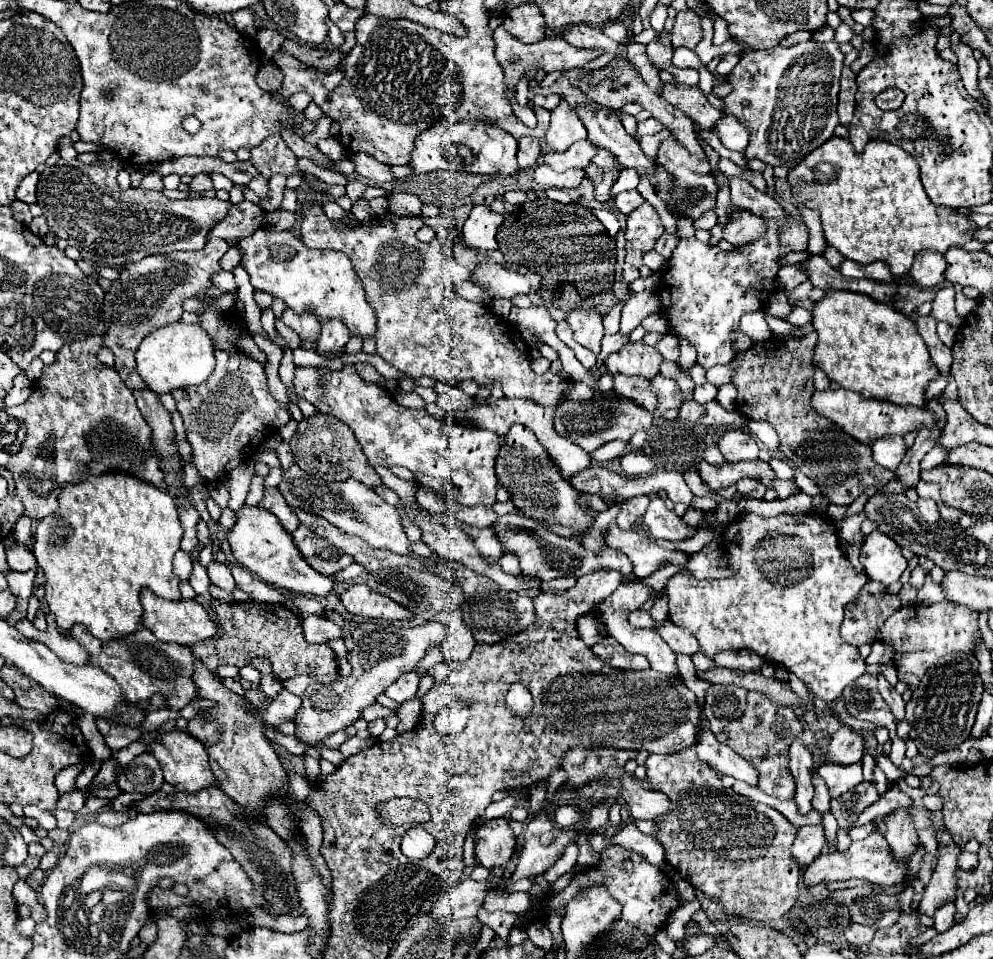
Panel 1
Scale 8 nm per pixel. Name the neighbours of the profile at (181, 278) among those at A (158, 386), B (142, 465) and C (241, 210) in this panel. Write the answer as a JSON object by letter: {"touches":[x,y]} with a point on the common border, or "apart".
{"A":{"touches":[138,346]},"B":{"touches":[122,379]},"C":{"touches":[220,238]}}

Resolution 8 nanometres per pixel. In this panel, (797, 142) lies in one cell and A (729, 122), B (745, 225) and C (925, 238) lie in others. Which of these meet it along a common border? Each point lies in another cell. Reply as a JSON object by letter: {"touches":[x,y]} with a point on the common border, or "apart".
{"A":{"touches":[744,125]},"B":"apart","C":{"touches":[811,152]}}

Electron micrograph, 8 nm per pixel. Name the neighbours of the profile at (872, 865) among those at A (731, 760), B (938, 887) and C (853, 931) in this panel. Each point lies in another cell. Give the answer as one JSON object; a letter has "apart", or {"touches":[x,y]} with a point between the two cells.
{"A":"apart","B":"apart","C":"apart"}

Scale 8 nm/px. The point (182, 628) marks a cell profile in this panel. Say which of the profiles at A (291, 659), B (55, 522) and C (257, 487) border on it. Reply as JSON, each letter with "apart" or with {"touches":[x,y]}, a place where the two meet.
{"A":{"touches":[204,640]},"B":{"touches":[156,595]},"C":"apart"}

